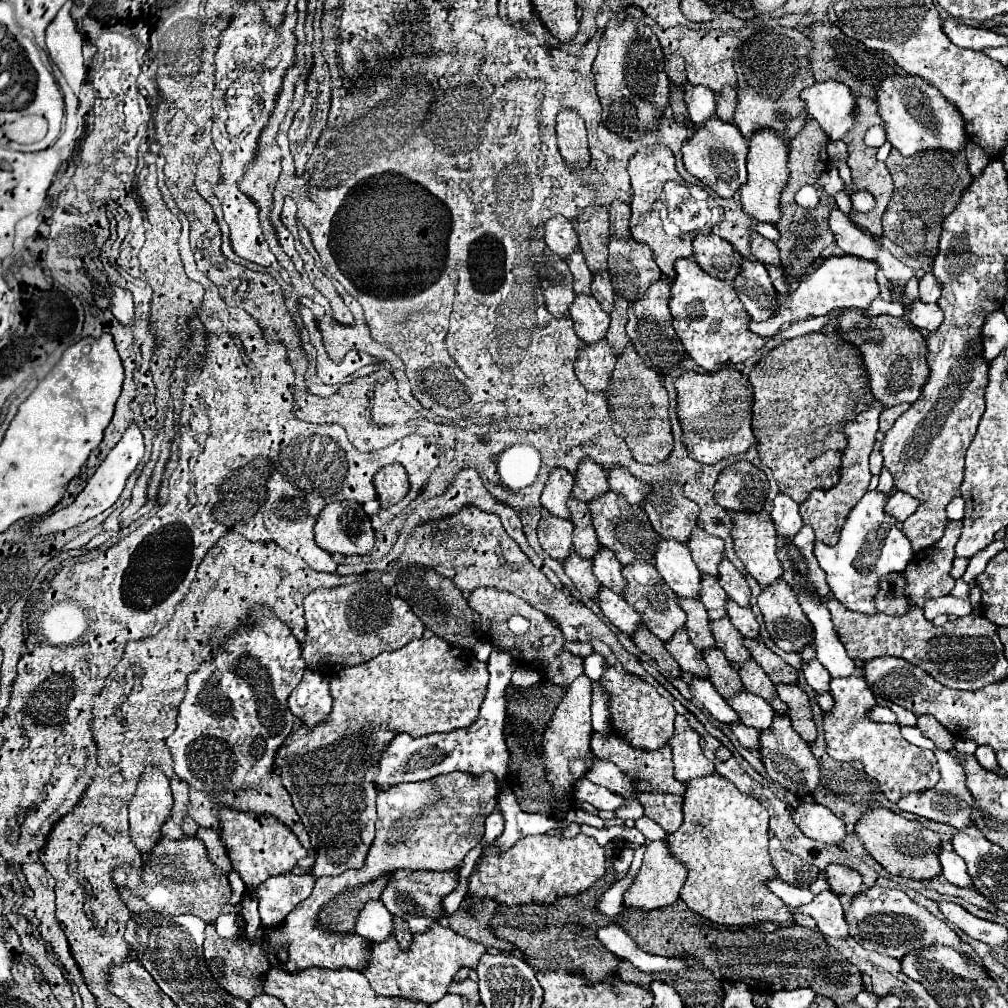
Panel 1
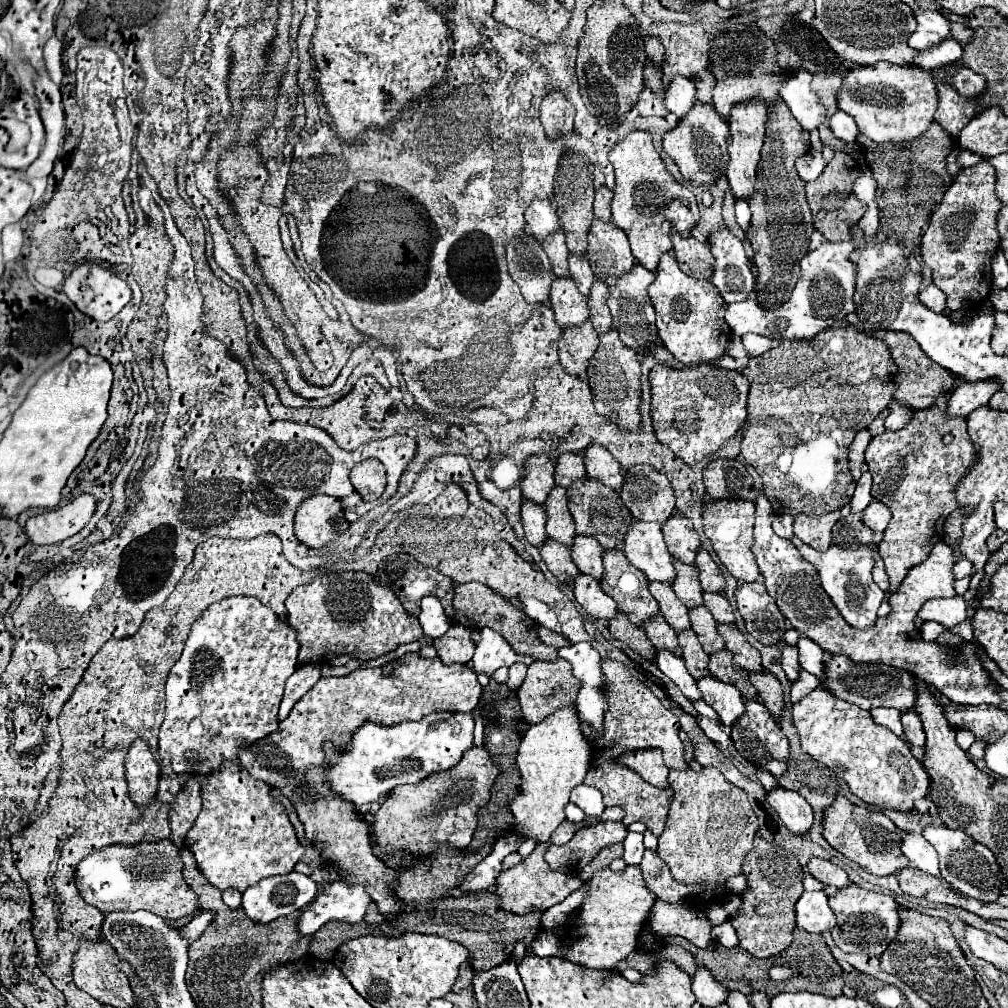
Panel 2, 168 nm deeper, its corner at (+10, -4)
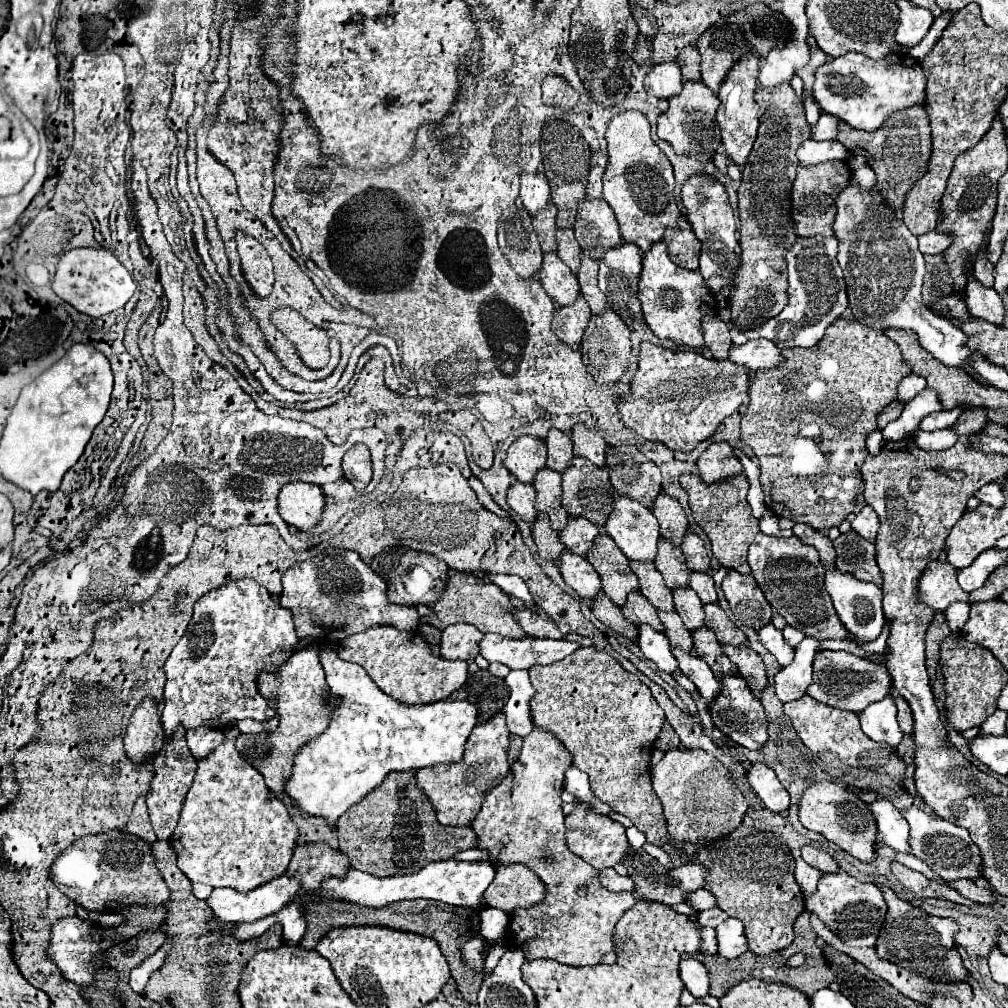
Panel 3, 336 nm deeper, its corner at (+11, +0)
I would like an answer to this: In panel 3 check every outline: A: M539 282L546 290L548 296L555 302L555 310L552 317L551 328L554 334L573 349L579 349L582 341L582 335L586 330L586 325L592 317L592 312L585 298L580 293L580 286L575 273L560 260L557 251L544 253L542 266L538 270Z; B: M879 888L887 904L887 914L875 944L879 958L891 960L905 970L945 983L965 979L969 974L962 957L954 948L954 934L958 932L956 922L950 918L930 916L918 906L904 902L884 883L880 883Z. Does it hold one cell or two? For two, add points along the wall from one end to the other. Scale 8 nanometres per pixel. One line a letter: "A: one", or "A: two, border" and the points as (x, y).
A: two, border (581, 293), (574, 301), (556, 306)
B: one

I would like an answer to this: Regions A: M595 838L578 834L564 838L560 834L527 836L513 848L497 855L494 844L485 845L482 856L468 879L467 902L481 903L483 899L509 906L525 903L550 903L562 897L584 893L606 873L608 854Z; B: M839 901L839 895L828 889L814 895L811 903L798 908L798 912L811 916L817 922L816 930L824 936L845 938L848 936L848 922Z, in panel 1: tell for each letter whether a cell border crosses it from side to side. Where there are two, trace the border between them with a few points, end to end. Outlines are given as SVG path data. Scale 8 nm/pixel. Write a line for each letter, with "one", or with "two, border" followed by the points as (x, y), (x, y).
A: one
B: one

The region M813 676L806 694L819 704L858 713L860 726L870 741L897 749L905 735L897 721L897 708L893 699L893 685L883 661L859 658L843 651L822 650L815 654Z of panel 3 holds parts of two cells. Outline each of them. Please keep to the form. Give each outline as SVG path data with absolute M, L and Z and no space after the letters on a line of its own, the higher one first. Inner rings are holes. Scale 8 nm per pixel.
M822 650L815 654L813 676L806 694L819 704L847 712L860 713L872 702L878 702L894 692L891 676L883 661L859 658L843 651Z
M892 695L872 702L858 713L860 726L870 741L883 743L897 749L905 735L897 721L897 708Z

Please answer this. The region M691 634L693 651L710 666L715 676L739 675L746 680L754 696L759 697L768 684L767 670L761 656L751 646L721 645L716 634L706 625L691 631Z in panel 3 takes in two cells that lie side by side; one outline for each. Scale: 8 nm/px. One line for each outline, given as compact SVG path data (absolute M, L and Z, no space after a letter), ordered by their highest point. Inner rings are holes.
M703 625L698 630L691 631L691 634L694 642L693 651L698 658L706 662L707 666L710 666L715 676L719 677L722 674L739 675L732 662L723 653L722 645L710 628Z
M722 645L722 650L739 672L739 676L746 680L754 696L759 697L768 684L767 670L761 656L748 645Z

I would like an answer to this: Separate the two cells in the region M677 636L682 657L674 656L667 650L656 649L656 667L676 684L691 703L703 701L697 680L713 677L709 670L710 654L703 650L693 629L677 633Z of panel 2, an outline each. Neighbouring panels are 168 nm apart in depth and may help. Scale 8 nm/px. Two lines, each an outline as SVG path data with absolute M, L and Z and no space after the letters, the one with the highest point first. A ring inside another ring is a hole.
M693 629L677 633L679 647L682 648L682 659L687 670L695 681L713 677L709 670L710 654L705 652L699 643L699 637Z
M667 650L657 651L656 667L665 676L668 676L683 692L691 703L703 701L703 693L697 688L697 681L693 679L682 657L677 657Z

